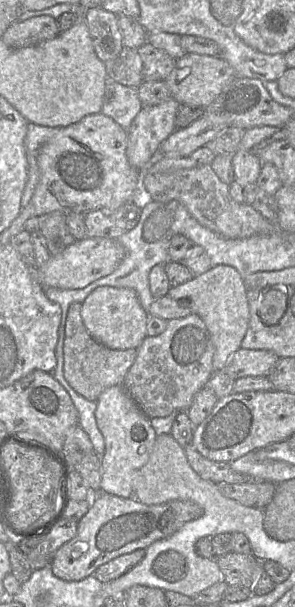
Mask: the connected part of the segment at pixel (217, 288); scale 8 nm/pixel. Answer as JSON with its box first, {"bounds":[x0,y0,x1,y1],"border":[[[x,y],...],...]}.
{"bounds":[167,265,249,372],"border":[[[216,265],[183,284],[170,287],[167,295],[189,307],[204,321],[214,346],[214,372],[224,369],[232,355],[241,348],[249,324],[249,304],[240,273],[232,266]]]}

